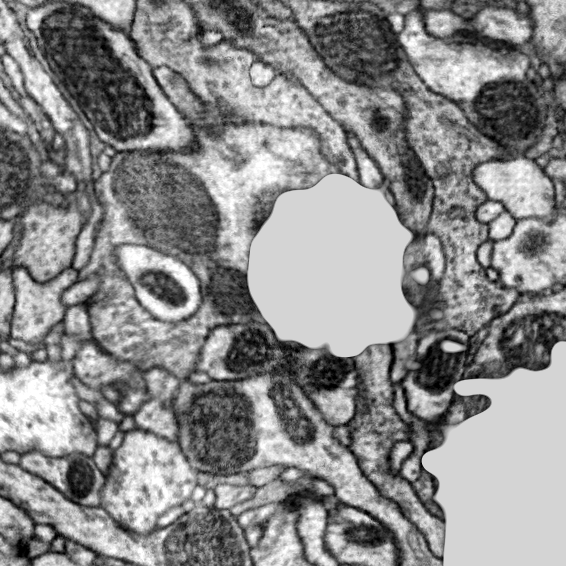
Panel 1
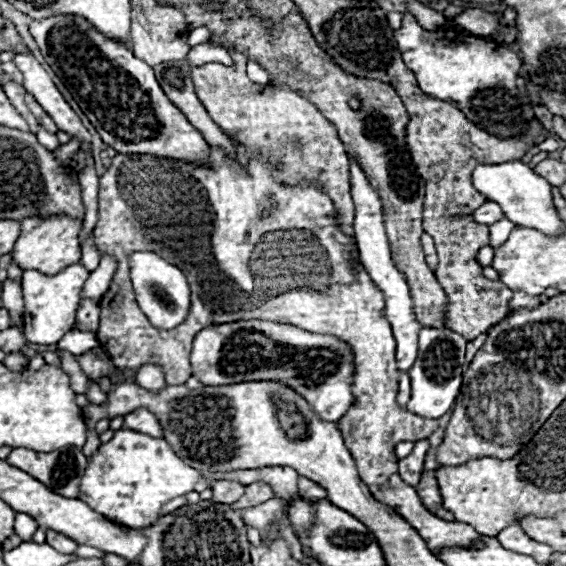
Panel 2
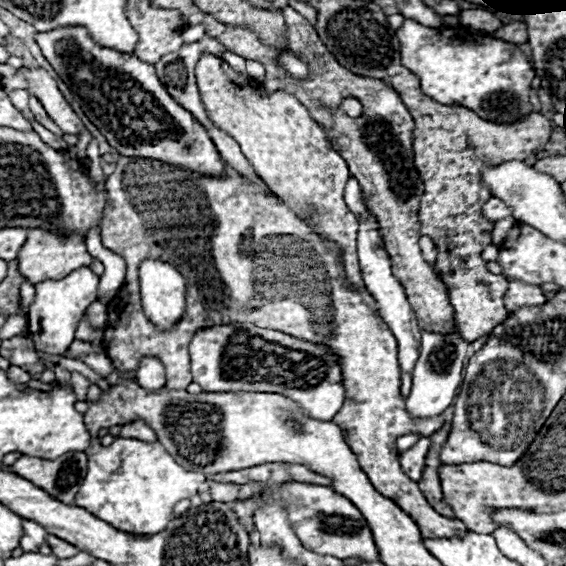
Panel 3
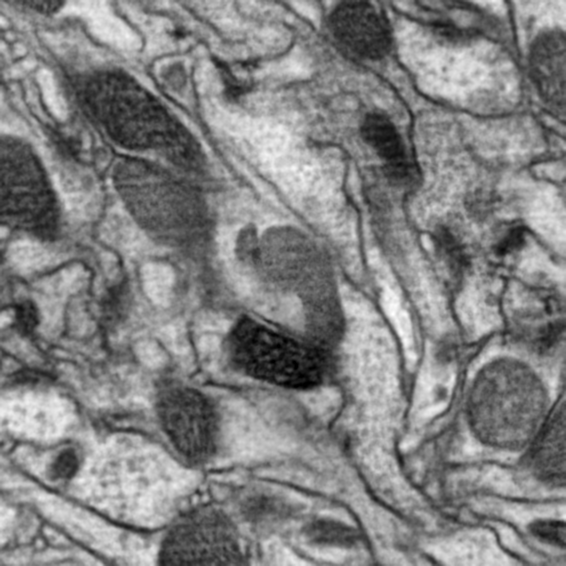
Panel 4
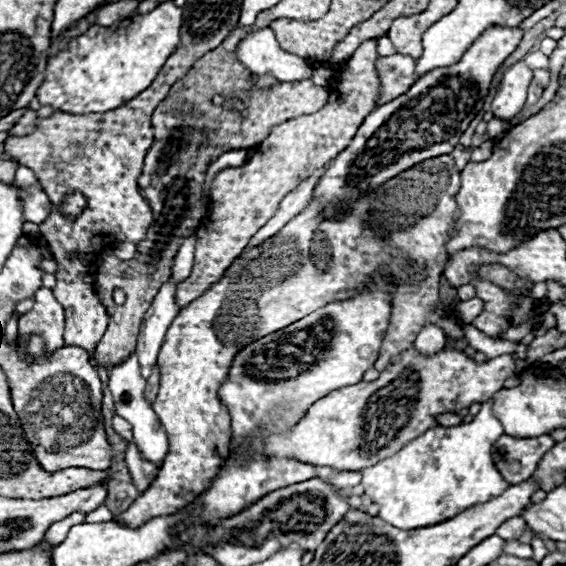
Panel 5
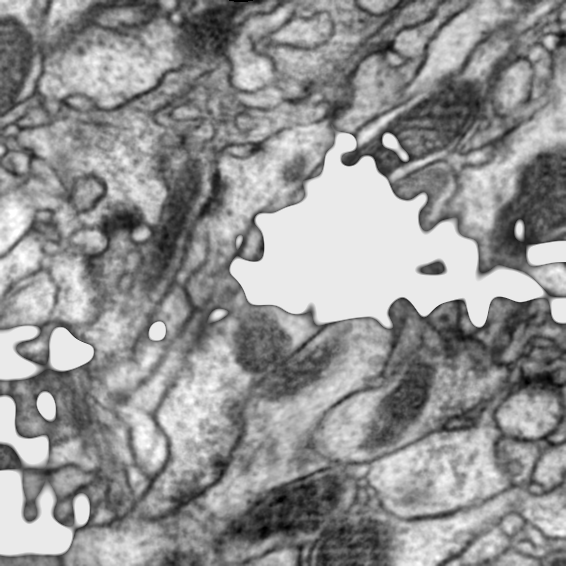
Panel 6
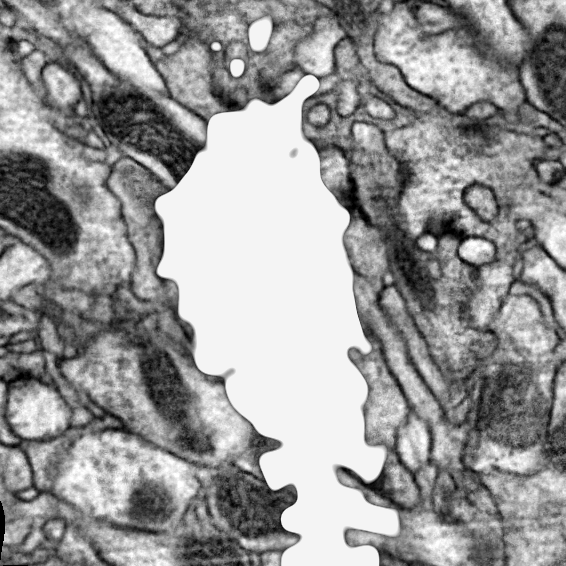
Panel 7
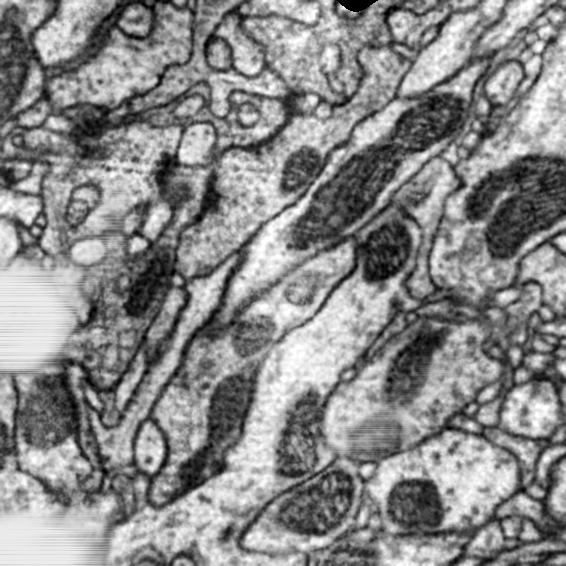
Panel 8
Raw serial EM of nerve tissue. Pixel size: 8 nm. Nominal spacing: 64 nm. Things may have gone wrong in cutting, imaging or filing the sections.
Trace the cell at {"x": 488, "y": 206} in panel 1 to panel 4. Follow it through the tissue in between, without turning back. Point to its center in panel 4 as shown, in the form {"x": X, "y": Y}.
{"x": 505, "y": 213}

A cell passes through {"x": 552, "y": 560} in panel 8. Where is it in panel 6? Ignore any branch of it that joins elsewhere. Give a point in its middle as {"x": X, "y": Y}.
{"x": 524, "y": 547}

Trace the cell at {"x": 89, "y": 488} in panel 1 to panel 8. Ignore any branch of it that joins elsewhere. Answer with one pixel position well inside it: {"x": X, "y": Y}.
{"x": 527, "y": 450}

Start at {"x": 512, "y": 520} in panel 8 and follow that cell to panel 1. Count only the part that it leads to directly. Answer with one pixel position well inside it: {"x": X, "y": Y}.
{"x": 86, "y": 558}

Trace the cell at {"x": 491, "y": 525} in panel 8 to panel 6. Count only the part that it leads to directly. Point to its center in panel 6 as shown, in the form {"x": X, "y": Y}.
{"x": 483, "y": 549}

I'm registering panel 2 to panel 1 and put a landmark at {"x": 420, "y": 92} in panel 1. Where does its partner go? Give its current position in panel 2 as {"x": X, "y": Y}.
{"x": 416, "y": 93}

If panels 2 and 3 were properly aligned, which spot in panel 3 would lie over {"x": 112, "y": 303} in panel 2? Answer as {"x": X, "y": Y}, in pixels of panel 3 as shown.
{"x": 116, "y": 311}

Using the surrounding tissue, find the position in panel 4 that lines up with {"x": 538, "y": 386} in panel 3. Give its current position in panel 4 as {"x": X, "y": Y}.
{"x": 537, "y": 388}

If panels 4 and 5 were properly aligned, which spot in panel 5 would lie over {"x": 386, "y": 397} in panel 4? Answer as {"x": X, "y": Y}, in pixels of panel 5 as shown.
{"x": 174, "y": 397}

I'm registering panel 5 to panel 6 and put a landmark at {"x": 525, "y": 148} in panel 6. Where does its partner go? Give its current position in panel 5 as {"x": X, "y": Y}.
{"x": 522, "y": 147}

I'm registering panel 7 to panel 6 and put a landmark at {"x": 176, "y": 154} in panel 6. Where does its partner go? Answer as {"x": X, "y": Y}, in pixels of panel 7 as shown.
{"x": 391, "y": 158}

